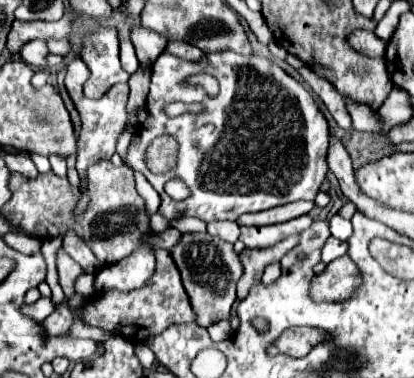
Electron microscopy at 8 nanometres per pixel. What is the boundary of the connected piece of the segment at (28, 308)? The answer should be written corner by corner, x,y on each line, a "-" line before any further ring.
41,297
39,301
35,301
33,305
23,305
23,313
33,317
35,321
43,321
47,315
51,315
55,311
55,305
51,301
51,297

